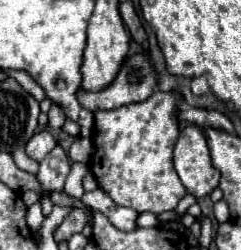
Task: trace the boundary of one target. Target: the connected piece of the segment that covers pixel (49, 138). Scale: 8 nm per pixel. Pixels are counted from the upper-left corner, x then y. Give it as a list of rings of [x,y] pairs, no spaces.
[[[39,131],[29,139],[29,143],[25,145],[25,151],[33,161],[41,161],[55,145],[57,145],[57,141],[53,139],[53,135],[49,131]]]

